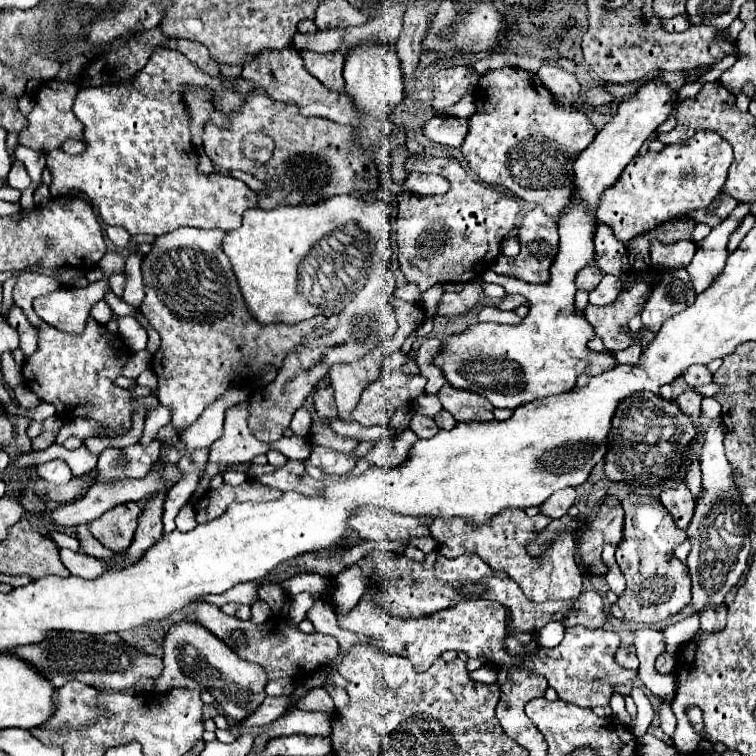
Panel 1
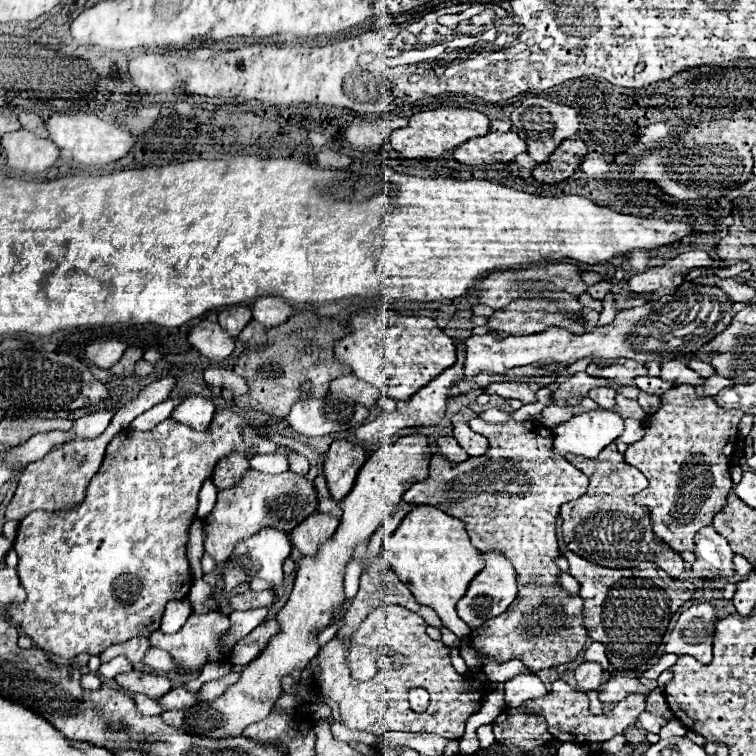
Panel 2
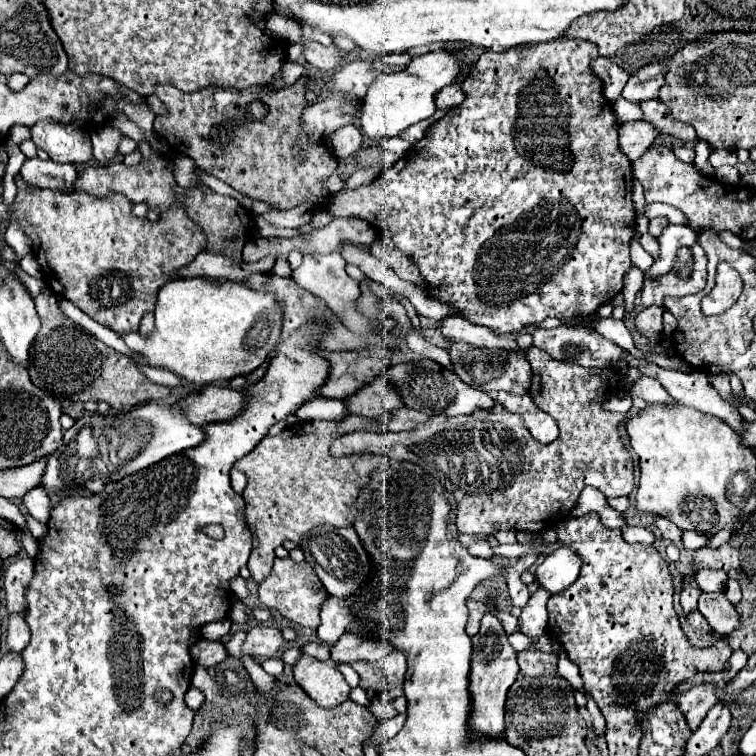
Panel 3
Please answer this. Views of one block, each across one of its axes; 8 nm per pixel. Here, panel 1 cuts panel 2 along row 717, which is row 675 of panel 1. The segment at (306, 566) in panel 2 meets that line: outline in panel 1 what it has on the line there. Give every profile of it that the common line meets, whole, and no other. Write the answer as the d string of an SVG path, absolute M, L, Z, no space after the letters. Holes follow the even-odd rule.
M180 622L170 628L164 638L162 660L164 670L156 680L154 690L166 692L178 686L206 690L216 698L220 708L224 708L224 714L236 722L242 722L242 718L254 714L254 710L258 710L266 698L266 672L258 664L238 658L238 654L234 654L224 642L220 642L214 634L196 622Z

